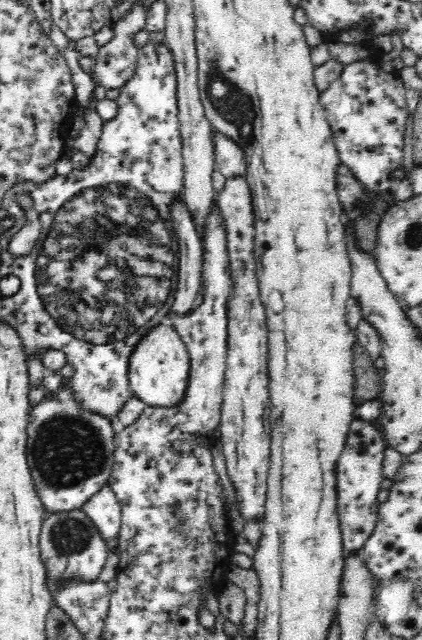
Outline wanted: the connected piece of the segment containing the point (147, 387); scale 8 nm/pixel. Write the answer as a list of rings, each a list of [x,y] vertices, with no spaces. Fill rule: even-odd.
[[[168,322],[152,326],[135,343],[128,360],[128,386],[146,405],[172,407],[185,392],[188,383],[190,354],[180,334]]]

